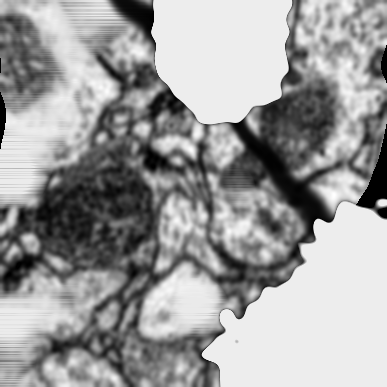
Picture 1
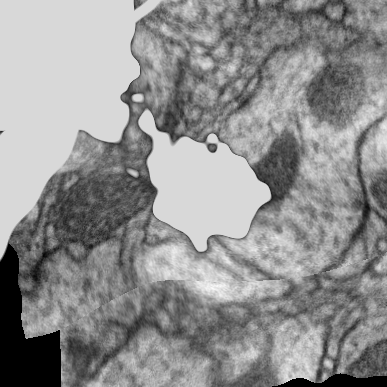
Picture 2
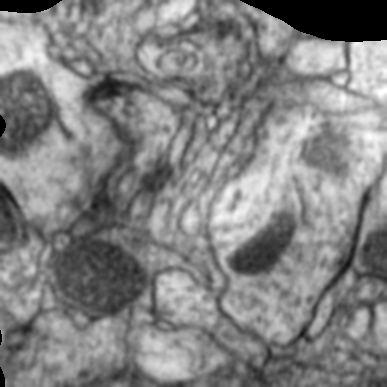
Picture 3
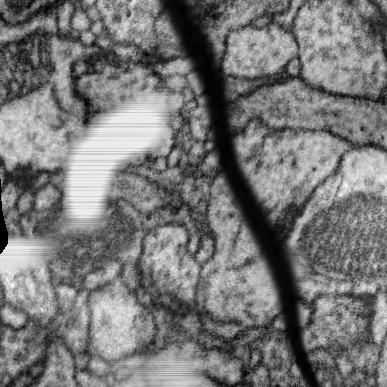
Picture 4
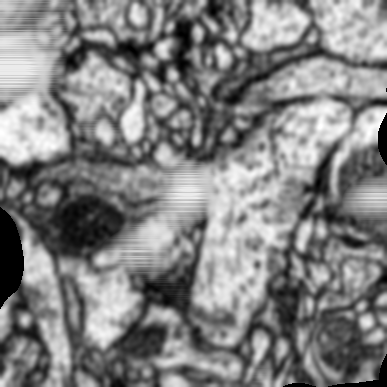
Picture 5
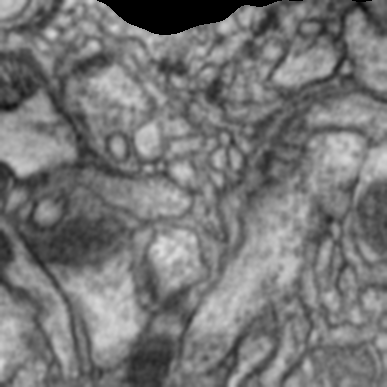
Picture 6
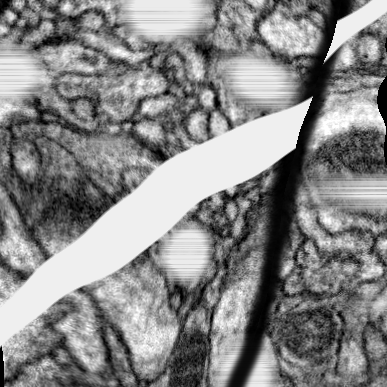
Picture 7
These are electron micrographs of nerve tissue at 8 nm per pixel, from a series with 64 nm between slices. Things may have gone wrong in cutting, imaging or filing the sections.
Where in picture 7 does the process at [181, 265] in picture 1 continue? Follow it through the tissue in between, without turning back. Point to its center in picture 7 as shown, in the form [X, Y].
[141, 301]

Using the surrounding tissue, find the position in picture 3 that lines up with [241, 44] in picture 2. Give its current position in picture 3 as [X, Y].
[240, 96]

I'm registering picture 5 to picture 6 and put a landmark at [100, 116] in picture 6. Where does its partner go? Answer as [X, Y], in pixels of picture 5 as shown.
[84, 106]

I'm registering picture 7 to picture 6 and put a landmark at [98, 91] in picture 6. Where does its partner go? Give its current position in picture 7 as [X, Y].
[56, 66]

